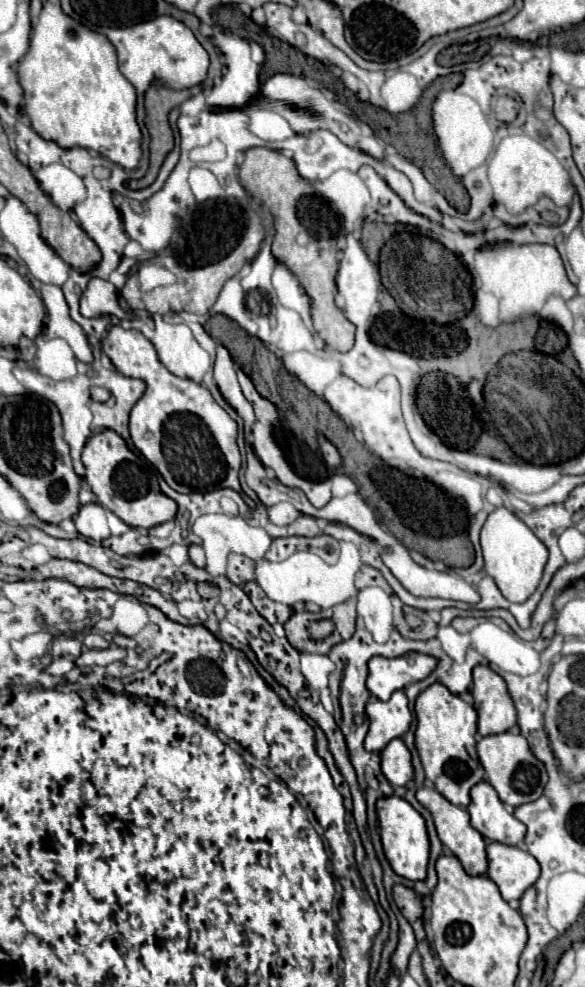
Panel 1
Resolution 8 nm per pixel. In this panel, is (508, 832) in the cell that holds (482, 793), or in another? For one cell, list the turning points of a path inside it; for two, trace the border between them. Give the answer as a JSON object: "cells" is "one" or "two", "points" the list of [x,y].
{"cells":"one","points":[[483,810],[511,823]]}

